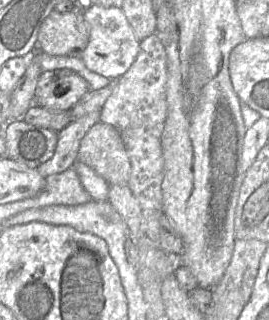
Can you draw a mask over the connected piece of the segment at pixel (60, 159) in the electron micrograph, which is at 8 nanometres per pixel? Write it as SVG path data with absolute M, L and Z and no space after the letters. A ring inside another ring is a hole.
M93 112L72 121L61 130L58 133L58 143L53 157L37 168L40 175L46 178L72 167L78 160L81 140L98 122L100 122L100 112Z

